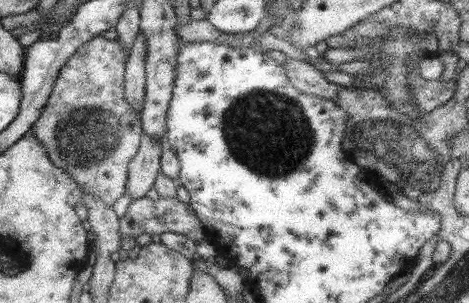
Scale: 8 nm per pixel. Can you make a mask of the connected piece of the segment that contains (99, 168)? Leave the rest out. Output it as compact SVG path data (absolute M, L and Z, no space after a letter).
M104 33L95 36L92 40L89 40L86 44L80 46L80 48L77 48L68 62L64 64L64 67L60 70L58 78L54 83L54 89L50 93L47 103L44 105L42 112L38 115L39 119L31 128L32 134L43 144L43 147L47 149L47 155L50 156L51 163L58 168L63 169L64 172L69 173L69 175L80 185L80 188L84 188L87 194L91 194L94 198L99 198L106 206L110 207L113 206L114 202L116 202L120 196L124 196L127 192L127 180L130 175L131 160L138 154L144 135L143 121L141 118L142 113L133 111L131 104L128 102L128 96L124 96L124 70L127 70L127 65L123 46L120 45L116 39L106 39Z

